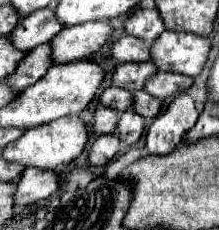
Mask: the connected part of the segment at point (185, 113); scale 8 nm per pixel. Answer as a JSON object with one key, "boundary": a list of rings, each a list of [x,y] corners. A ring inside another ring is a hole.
{"boundary":[[[189,95],[175,97],[163,111],[153,119],[147,131],[147,149],[149,153],[169,153],[181,143],[185,131],[197,123],[199,111]]]}

